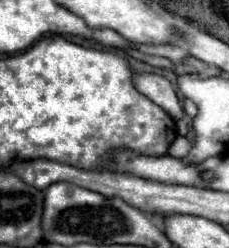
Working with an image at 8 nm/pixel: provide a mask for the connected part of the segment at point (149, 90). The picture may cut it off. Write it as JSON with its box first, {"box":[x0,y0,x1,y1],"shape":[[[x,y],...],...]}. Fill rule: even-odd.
{"box":[133,73,185,119],"shape":[[[133,73],[133,85],[139,93],[143,93],[151,101],[155,101],[161,109],[165,109],[173,119],[181,119],[185,115],[173,85],[165,77],[157,73]]]}

